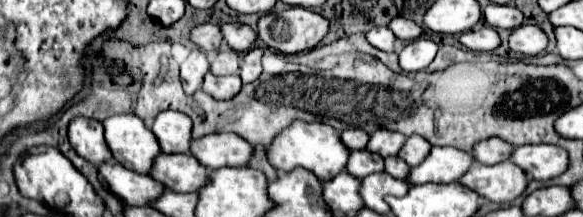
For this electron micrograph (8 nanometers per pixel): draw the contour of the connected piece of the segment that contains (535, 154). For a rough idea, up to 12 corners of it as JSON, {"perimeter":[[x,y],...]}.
{"perimeter":[[521,145],[511,153],[529,179],[547,181],[567,169],[567,151]]}

